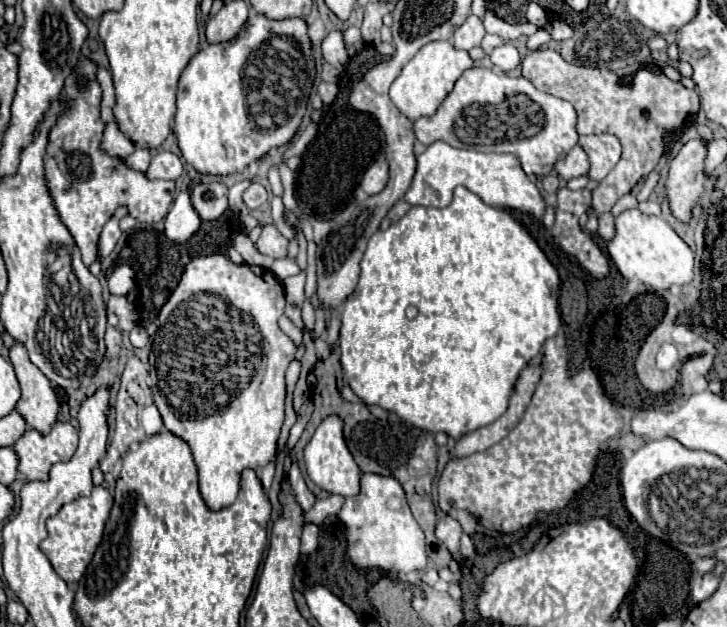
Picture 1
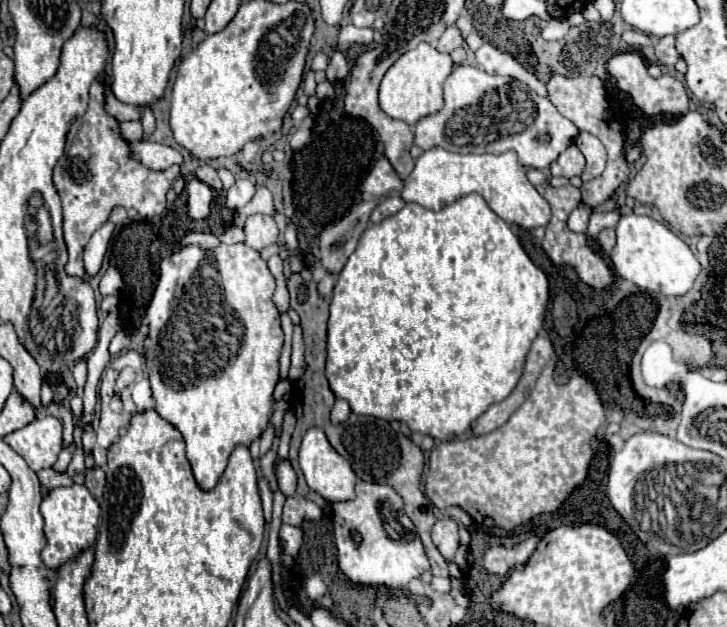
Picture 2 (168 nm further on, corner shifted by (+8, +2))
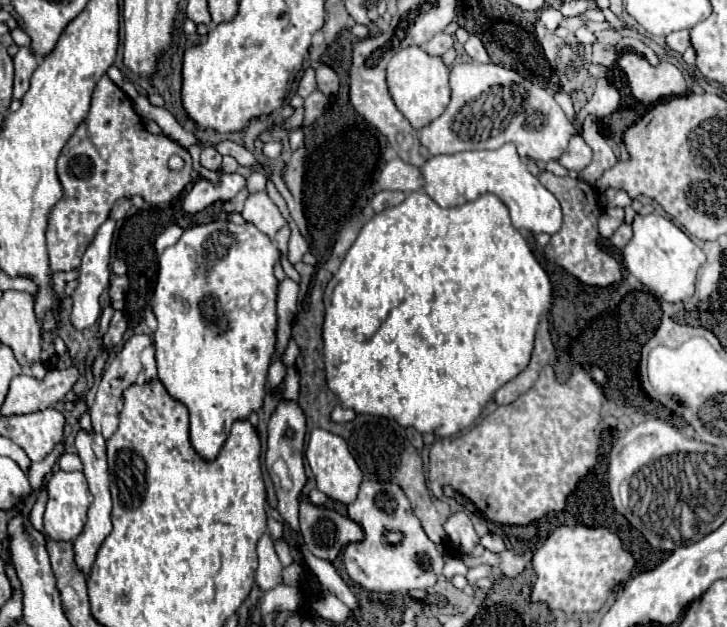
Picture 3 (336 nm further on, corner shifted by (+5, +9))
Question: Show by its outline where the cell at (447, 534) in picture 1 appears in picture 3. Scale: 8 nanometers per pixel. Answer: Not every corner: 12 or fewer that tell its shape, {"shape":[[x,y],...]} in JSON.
{"shape":[[465,513],[445,521],[445,533],[461,551],[473,551],[479,537]]}

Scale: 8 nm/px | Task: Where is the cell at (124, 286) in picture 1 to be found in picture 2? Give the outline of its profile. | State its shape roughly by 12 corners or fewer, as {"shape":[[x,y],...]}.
{"shape":[[108,268],[100,280],[102,296],[118,296],[122,276],[116,268]]}

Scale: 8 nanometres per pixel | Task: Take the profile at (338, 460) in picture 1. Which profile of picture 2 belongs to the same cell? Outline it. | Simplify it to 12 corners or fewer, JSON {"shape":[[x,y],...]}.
{"shape":[[310,428],[300,446],[308,486],[328,502],[354,500],[356,474]]}

